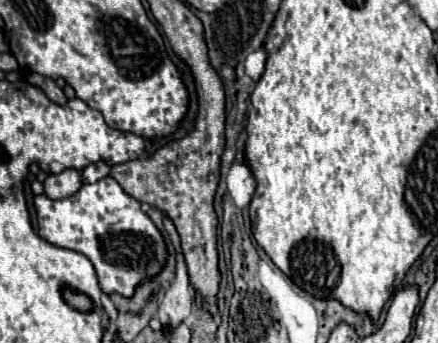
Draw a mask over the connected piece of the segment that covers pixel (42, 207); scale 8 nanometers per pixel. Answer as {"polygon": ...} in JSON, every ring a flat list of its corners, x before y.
{"polygon":[[106,176,94,184,84,184,76,194,50,200,46,194,34,198,38,214,38,234,50,244,84,254,96,268,100,288,106,294,132,298,136,288,156,278,168,260,166,242,156,224,142,210,140,202,128,196,122,186]]}

